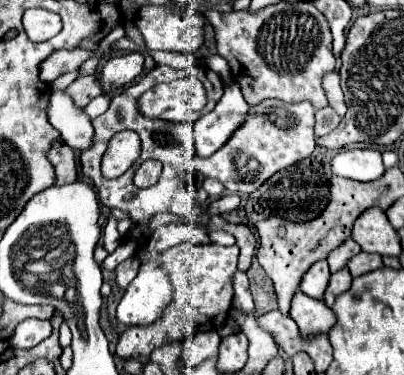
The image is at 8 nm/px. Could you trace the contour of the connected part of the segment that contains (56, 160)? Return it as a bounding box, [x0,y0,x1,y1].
[49,141,77,185]

